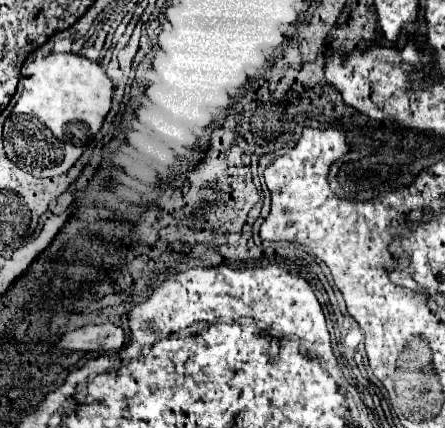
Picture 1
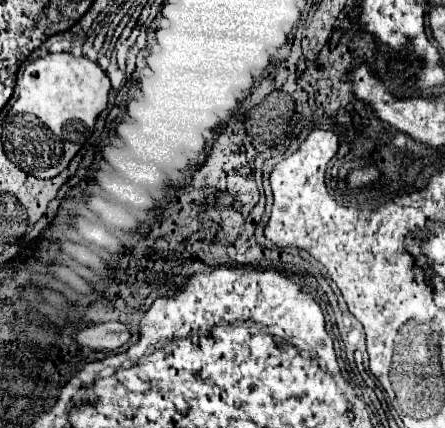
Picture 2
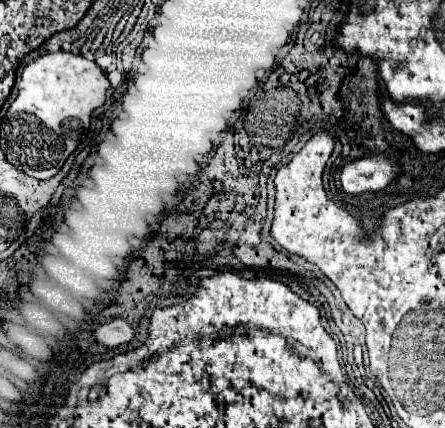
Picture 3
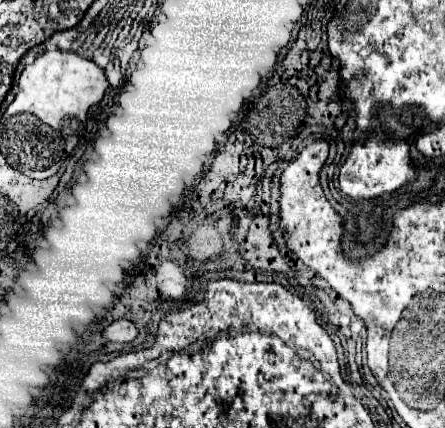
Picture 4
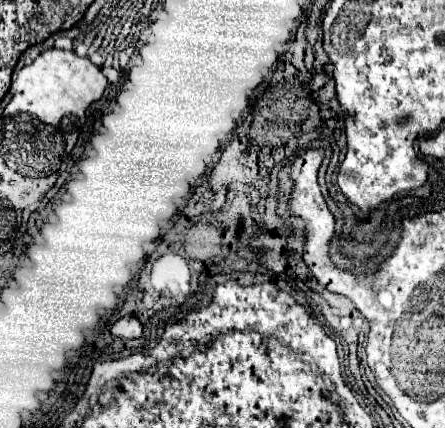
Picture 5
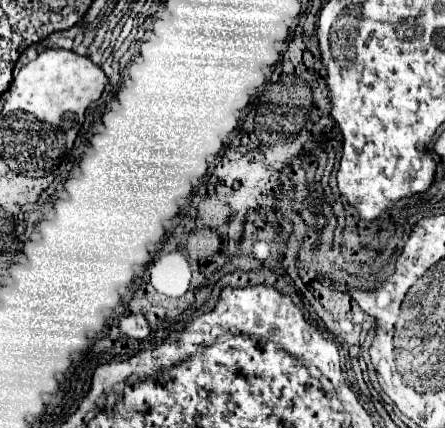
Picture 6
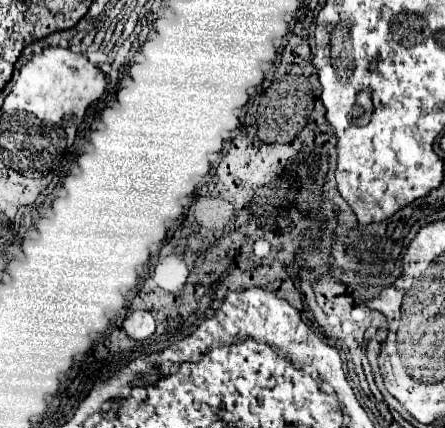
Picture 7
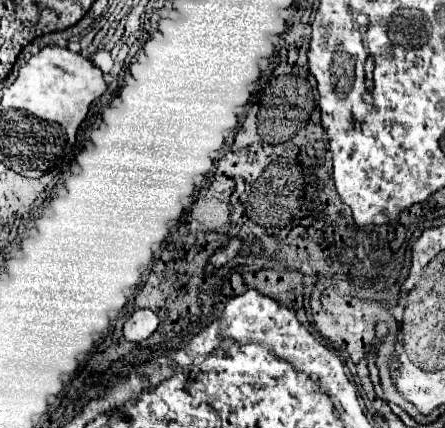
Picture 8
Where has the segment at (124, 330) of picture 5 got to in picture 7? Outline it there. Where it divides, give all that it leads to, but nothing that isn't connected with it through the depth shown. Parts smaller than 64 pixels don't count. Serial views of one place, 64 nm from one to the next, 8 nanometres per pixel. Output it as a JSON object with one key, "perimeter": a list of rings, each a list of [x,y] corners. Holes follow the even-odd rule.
{"perimeter":[[[142,310],[142,312],[132,312],[132,314],[124,320],[122,328],[126,330],[126,334],[128,334],[130,338],[134,338],[134,340],[144,340],[144,338],[148,338],[148,336],[154,334],[156,324],[154,324],[152,314]]]}

